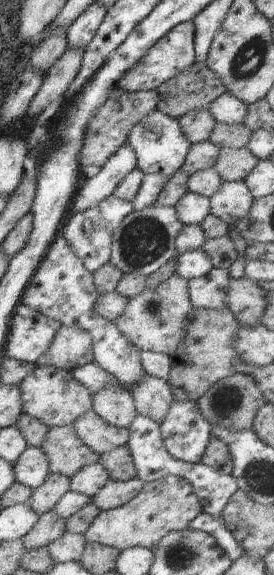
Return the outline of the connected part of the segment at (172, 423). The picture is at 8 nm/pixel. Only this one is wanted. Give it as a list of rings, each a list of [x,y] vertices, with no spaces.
[[[174,400],[160,424],[167,452],[186,463],[201,463],[212,437],[210,425],[196,401]]]

